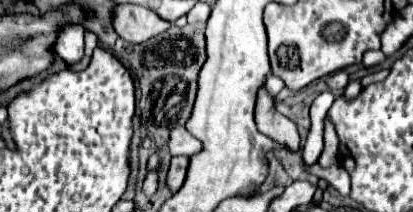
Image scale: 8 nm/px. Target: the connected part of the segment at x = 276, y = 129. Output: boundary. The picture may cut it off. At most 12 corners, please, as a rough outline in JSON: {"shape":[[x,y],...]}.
{"shape":[[261,88],[255,122],[259,132],[299,150],[297,126],[277,114]]}

